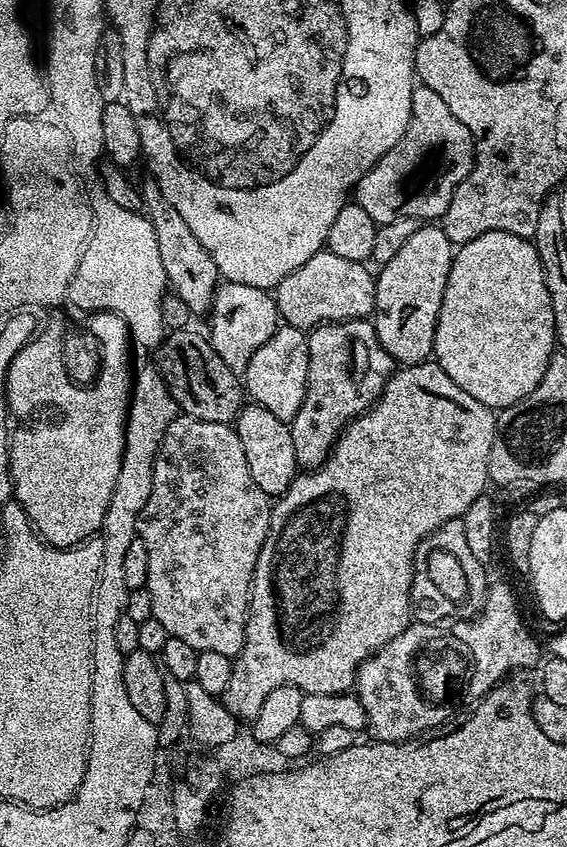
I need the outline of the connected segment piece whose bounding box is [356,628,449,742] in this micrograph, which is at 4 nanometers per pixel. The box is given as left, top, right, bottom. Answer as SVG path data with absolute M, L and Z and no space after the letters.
M409 628L360 664L358 671L364 674L364 680L356 684L356 692L368 715L368 724L376 727L377 741L415 740L449 719L447 710L439 708L442 707L439 703L429 702L421 689L413 683L411 672L414 669L414 659L419 655L418 650L423 642L423 632Z

